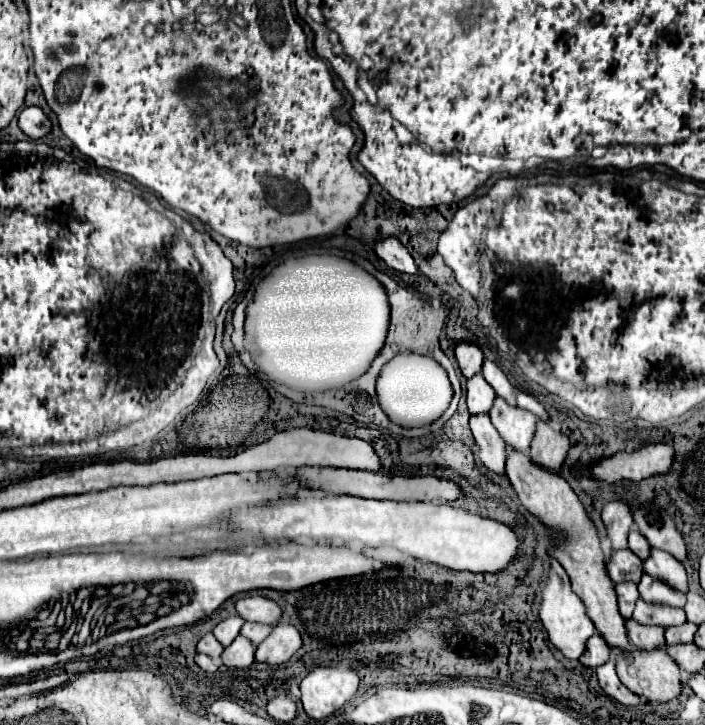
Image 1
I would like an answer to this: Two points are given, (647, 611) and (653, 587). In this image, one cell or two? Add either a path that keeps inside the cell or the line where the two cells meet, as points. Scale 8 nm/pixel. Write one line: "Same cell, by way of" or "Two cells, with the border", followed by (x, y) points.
Two cells, with the border (640, 597), (643, 598), (643, 600), (649, 602), (656, 602), (659, 604), (670, 604), (671, 606), (676, 606), (683, 609)

